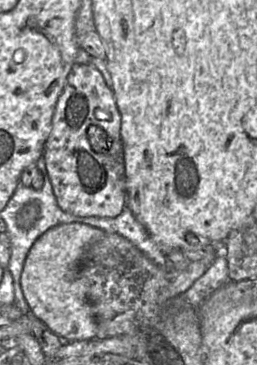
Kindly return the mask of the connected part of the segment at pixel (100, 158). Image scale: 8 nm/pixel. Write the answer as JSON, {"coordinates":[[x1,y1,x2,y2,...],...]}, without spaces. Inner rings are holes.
{"coordinates":[[74,64,55,106,50,133,45,141,42,157,47,175,59,207,79,217,114,218,126,205,126,182,123,145,121,141,121,116,116,106,113,91,106,85,102,74,92,64],[96,109,108,115,107,119,98,119],[94,125,107,135,107,150,94,152,87,138,87,129]]}

